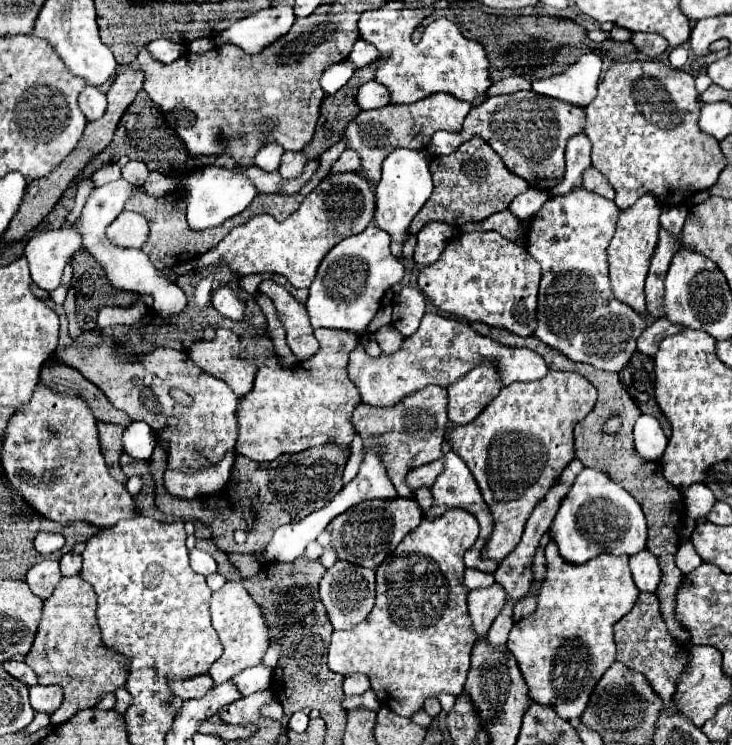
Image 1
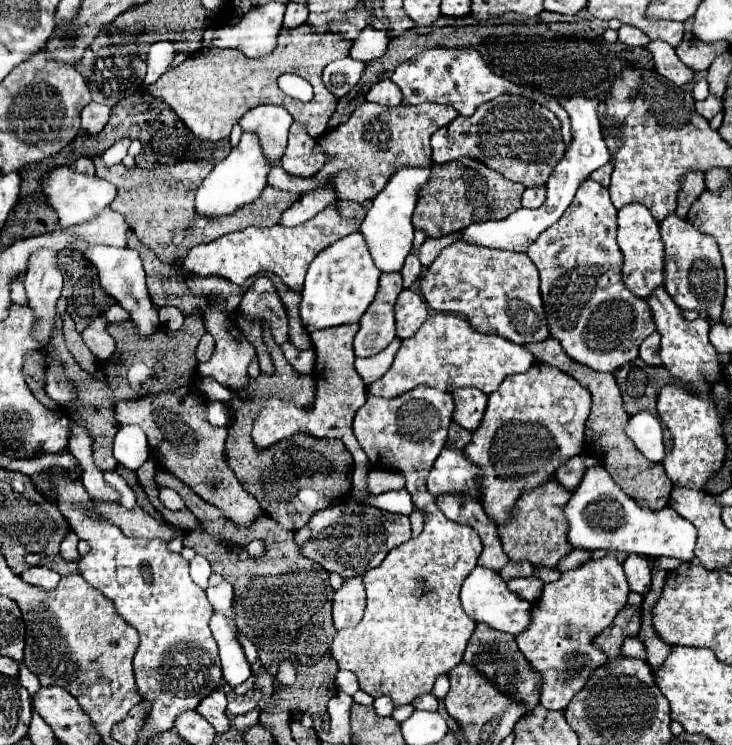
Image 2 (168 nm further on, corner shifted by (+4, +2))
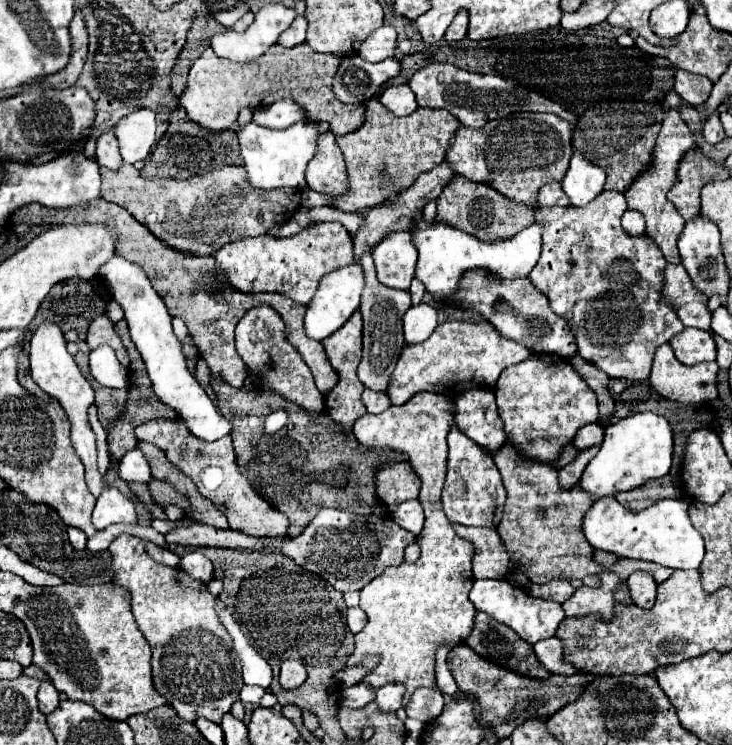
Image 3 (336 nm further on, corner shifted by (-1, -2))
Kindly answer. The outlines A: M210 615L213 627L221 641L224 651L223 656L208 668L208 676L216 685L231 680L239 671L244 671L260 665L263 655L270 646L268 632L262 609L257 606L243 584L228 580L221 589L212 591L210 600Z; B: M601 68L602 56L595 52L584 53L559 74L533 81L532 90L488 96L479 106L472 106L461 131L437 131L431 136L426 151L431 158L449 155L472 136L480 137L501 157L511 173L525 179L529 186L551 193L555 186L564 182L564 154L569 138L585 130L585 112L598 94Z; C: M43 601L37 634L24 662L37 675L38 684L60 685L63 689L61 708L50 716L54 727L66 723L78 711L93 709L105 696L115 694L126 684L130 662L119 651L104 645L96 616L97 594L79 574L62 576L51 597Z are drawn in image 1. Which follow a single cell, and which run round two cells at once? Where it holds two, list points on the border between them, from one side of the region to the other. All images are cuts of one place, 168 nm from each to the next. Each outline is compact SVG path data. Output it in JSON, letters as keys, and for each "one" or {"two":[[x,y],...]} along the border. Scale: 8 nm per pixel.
{"A":"one","B":{"two":[[531,90],[575,104],[584,112]]},"C":"one"}

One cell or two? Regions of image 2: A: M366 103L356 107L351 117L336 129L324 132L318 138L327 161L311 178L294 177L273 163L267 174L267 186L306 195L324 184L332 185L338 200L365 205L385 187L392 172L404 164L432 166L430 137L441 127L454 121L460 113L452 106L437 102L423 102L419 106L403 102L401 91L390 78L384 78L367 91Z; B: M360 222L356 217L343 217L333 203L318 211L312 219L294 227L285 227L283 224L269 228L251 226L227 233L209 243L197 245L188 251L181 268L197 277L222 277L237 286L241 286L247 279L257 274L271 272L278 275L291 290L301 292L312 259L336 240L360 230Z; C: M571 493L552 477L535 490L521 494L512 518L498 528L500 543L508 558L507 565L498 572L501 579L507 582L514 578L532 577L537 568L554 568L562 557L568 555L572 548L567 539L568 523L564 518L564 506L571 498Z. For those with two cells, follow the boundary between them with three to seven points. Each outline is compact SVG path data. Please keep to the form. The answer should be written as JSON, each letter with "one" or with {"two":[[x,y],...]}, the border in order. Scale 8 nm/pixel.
{"A":{"two":[[366,102],[370,101],[391,106],[402,102]]},"B":"one","C":{"two":[[508,560],[526,559],[536,568]]}}

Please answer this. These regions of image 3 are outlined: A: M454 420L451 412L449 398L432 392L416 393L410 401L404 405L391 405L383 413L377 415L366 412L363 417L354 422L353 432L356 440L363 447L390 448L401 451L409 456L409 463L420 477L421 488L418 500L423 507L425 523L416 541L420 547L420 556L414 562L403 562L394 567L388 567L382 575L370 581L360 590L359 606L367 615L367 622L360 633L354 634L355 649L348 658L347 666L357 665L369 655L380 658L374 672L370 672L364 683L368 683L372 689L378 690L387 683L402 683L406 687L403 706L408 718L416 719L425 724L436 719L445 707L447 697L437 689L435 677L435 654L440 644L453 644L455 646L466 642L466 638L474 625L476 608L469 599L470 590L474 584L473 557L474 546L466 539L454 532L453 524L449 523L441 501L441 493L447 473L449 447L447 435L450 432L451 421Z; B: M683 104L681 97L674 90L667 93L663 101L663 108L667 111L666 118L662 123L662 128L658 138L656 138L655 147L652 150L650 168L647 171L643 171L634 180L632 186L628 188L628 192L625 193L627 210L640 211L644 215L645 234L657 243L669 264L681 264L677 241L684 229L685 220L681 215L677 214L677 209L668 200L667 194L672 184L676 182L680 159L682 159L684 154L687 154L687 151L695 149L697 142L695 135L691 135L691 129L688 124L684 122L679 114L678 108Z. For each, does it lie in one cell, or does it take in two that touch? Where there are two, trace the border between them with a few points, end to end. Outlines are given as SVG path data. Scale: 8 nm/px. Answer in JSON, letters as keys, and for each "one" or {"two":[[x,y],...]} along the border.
{"A":{"two":[[436,687],[419,686],[410,695],[405,706]]},"B":"one"}

